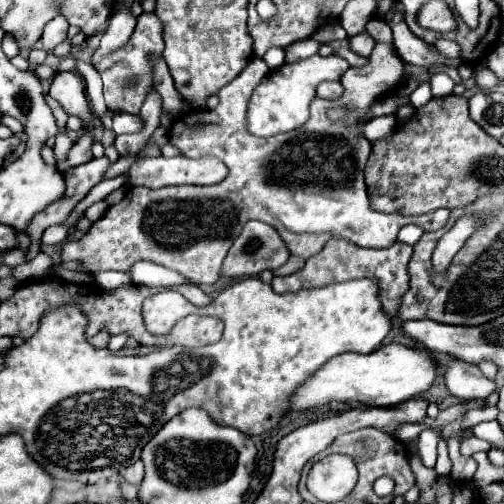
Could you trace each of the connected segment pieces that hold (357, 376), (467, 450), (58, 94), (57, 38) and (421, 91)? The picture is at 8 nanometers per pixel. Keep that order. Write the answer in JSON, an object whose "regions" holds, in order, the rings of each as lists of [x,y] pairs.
{"regions":[[[[387,344],[371,354],[339,354],[325,362],[319,372],[313,372],[289,400],[287,412],[301,412],[321,408],[333,400],[339,404],[363,404],[363,406],[395,406],[421,392],[425,392],[435,380],[435,358],[425,350],[413,350],[401,344]]],[[[469,436],[469,438],[463,438],[463,440],[461,440],[461,452],[463,452],[465,456],[471,456],[471,454],[475,454],[475,452],[479,452],[479,450],[487,452],[489,448],[491,448],[489,444],[485,444],[483,440],[479,440],[479,438],[475,438],[475,436]]],[[[59,72],[51,82],[49,94],[65,108],[67,114],[79,114],[89,124],[91,110],[85,96],[83,78],[77,72]]],[[[55,16],[43,30],[43,36],[41,36],[41,44],[47,52],[51,52],[57,44],[61,44],[63,40],[67,40],[67,28],[69,28],[69,22],[65,20],[65,16]]],[[[425,82],[425,84],[417,86],[417,90],[413,90],[413,94],[411,94],[411,104],[413,104],[415,110],[419,110],[419,108],[423,108],[431,98],[433,98],[431,86],[429,86],[429,82]]]]}

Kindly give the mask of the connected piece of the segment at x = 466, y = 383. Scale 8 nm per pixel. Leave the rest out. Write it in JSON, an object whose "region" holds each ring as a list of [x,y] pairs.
{"region":[[[449,360],[445,364],[443,378],[447,390],[461,400],[479,400],[495,390],[493,380],[485,378],[475,364],[467,364],[463,360]]]}

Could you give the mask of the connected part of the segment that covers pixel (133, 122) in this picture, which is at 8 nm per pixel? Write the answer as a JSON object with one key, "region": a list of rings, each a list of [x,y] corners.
{"region":[[[113,112],[113,134],[131,134],[131,132],[139,132],[141,126],[141,118],[133,116],[129,112]]]}

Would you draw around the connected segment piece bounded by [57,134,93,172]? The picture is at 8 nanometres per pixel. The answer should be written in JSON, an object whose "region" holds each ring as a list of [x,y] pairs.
{"region":[[[85,134],[83,138],[79,138],[79,140],[73,144],[73,148],[69,150],[65,162],[57,164],[59,172],[65,172],[67,168],[75,168],[75,166],[81,166],[81,164],[89,162],[89,160],[93,158],[93,154],[91,154],[91,142],[93,142],[93,136],[91,136],[91,134]]]}

